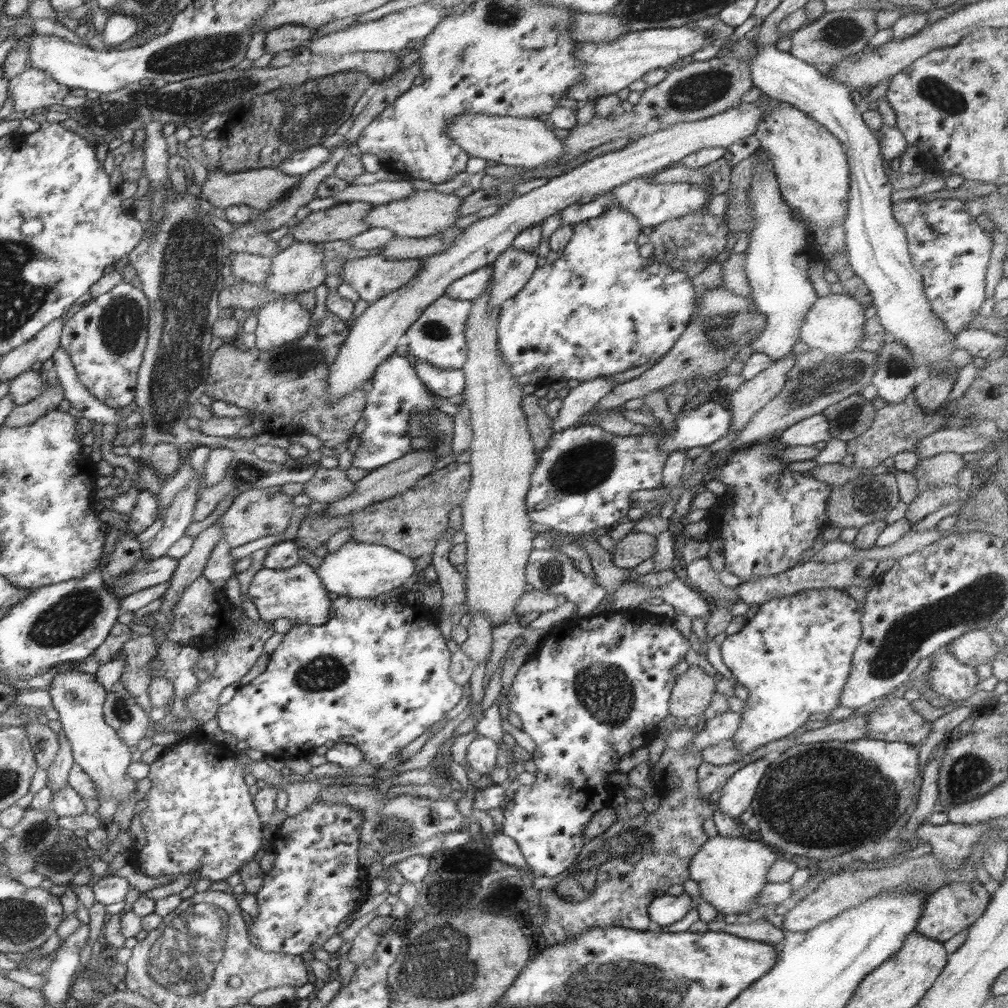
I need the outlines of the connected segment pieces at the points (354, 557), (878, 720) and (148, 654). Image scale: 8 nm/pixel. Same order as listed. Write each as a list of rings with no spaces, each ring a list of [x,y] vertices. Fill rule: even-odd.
[[[349,540],[334,553],[327,553],[323,563],[314,568],[328,593],[336,593],[352,599],[374,599],[381,594],[399,588],[416,570],[414,559],[380,544],[364,544]]]
[[[895,697],[868,713],[867,738],[890,743],[921,744],[932,723],[912,709],[904,697]]]
[[[157,633],[149,635],[133,634],[130,640],[124,643],[122,654],[126,659],[126,666],[121,674],[125,689],[136,699],[136,702],[146,711],[153,709],[148,687],[149,662],[157,656],[155,637]]]

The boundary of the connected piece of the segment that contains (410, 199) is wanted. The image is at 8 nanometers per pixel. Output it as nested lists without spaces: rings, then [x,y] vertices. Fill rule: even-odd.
[[[435,190],[413,192],[402,200],[394,200],[388,204],[373,205],[373,209],[366,215],[365,221],[369,228],[387,228],[396,237],[428,237],[447,228],[454,227],[461,216],[461,204],[465,200],[454,193],[441,193]]]

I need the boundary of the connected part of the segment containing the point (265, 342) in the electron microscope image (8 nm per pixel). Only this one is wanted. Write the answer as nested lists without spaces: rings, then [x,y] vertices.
[[[286,298],[268,302],[260,310],[254,311],[258,317],[258,327],[256,328],[256,347],[258,351],[270,351],[282,345],[286,345],[296,340],[302,339],[311,329],[311,313],[298,304],[297,298]]]

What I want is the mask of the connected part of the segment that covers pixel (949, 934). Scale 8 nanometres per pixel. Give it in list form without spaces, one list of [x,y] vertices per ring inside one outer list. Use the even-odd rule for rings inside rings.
[[[954,882],[944,884],[930,893],[926,899],[915,932],[943,944],[951,940],[952,937],[965,932],[975,920],[978,920],[986,910],[990,899],[990,893],[978,883]]]

